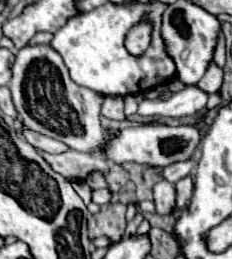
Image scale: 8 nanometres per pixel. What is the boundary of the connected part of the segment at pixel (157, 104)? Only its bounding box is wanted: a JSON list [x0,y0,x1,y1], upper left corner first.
[139,87,209,117]

